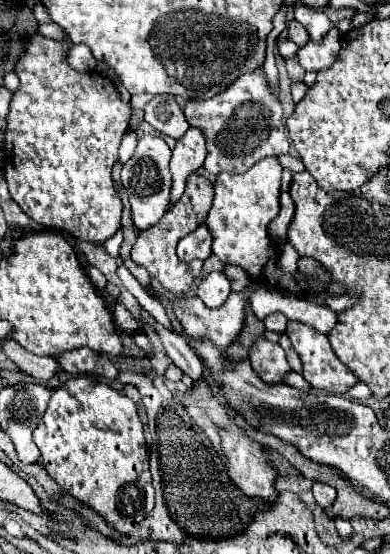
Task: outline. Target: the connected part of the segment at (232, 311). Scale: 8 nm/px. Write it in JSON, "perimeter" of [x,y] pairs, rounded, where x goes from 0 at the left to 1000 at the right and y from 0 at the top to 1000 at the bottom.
{"perimeter":[[[649,516],[628,520],[618,531],[613,527],[592,527],[587,538],[577,542],[572,552],[541,560],[531,556],[505,534],[490,538],[459,538],[444,545],[438,563],[449,570],[449,578],[469,588],[474,603],[495,606],[495,610],[531,610],[541,617],[551,617],[567,632],[582,632],[582,625],[613,606],[618,592],[623,592],[623,578],[628,578],[628,549],[638,545],[638,523],[649,523]]]}

